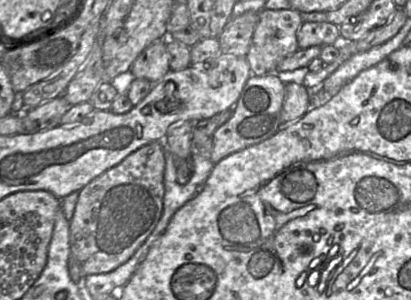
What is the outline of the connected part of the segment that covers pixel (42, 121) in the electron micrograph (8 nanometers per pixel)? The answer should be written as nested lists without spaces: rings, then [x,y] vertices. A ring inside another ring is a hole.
[[[61,95],[32,109],[26,109],[22,113],[22,133],[19,134],[32,134],[58,126],[70,107]]]

